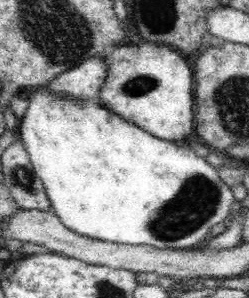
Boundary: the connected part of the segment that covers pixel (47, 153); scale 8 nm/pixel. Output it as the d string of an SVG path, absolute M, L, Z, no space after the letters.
M31 84L29 87L22 88L18 91L17 96L23 98L24 110L23 115L19 118L19 138L22 146L30 155L30 160L34 166L37 176L44 182L47 194L51 199L53 210L61 217L63 224L66 224L71 230L94 236L101 240L111 242L123 242L128 245L149 245L159 248L186 249L192 250L204 246L204 241L210 237L210 229L213 225L221 223L231 212L233 206L233 193L231 189L219 180L219 175L215 173L213 165L205 161L201 156L197 156L194 150L184 142L171 141L169 138L159 138L157 134L151 134L133 122L126 115L120 114L114 107L107 106L99 95L77 95L69 91L53 88L51 84Z

